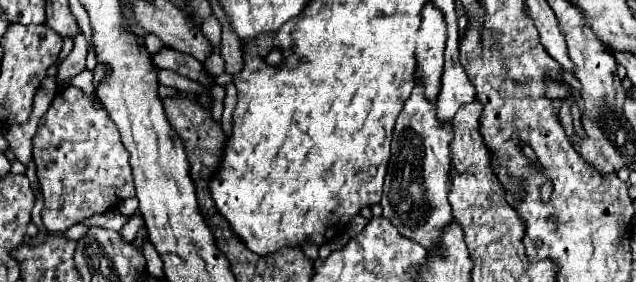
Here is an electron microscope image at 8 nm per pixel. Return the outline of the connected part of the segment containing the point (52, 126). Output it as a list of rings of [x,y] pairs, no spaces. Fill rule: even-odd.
[[[96,65],[93,72],[93,96],[84,96],[76,86],[68,86],[54,98],[42,124],[34,136],[34,162],[36,176],[44,194],[42,222],[50,232],[66,232],[70,226],[90,218],[92,214],[106,212],[118,200],[134,196],[132,166],[128,152],[120,144],[120,134],[102,108],[94,108],[96,86],[106,76],[106,67]]]

